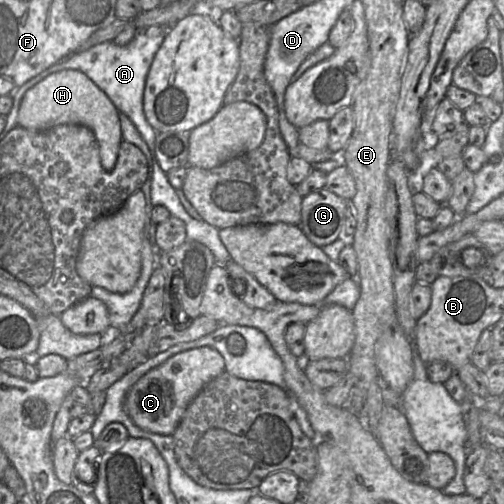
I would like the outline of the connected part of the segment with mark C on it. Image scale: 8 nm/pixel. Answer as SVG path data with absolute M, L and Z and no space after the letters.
M203 346L180 352L147 372L131 387L125 398L125 410L139 428L156 434L173 435L189 404L210 381L224 371L225 360L212 347Z

